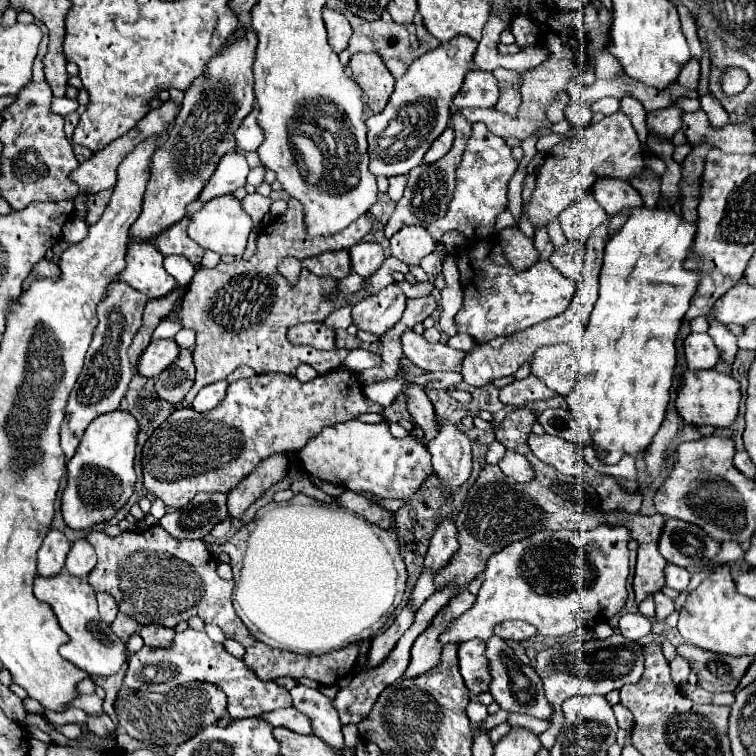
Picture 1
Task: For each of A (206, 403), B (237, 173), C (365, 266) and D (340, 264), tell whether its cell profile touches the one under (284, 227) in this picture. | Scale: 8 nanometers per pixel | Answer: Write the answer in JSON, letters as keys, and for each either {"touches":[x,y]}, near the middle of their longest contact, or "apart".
{"A":{"touches":[206,385]},"B":"apart","C":{"touches":[354,245]},"D":{"touches":[320,276]}}

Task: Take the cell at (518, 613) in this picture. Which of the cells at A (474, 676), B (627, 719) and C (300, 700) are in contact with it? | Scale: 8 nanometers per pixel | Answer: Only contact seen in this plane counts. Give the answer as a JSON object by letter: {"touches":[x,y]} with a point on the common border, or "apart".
{"A":{"touches":[472,639]},"B":"apart","C":"apart"}

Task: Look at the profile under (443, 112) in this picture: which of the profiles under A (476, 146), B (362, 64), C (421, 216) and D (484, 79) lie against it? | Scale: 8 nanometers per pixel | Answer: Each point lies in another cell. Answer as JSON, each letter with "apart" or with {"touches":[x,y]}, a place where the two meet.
{"A":"apart","B":{"touches":[389,97]},"C":{"touches":[449,115]},"D":{"touches":[461,85]}}

